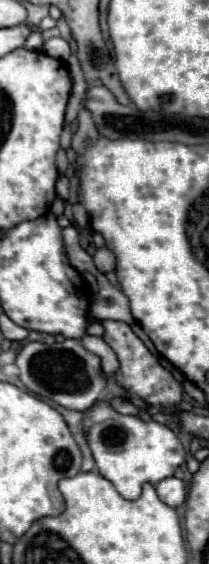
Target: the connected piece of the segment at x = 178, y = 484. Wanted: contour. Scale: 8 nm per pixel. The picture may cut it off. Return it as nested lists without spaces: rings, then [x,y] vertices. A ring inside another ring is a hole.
[[[175,476],[161,480],[161,482],[155,486],[155,490],[157,490],[157,496],[159,496],[165,504],[169,504],[171,508],[181,506],[181,504],[185,502],[185,496],[187,496],[183,482],[181,482],[179,478],[175,478]]]

